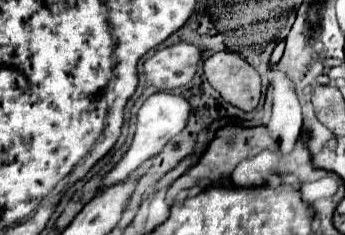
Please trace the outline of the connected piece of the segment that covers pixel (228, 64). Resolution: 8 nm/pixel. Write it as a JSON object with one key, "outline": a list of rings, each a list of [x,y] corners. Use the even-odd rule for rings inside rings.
{"outline":[[[215,52],[205,58],[203,72],[209,84],[231,104],[241,110],[253,110],[261,96],[261,78],[235,52]]]}

